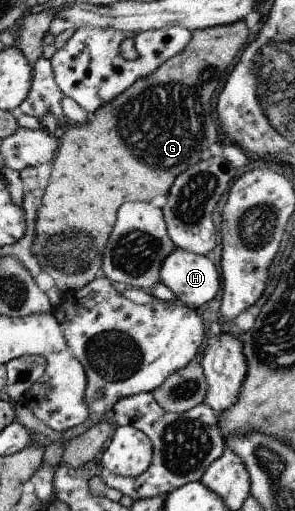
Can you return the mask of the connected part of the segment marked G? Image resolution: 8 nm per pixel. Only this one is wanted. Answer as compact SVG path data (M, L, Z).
M244 20L234 22L233 24L194 30L189 44L178 55L165 61L149 76L137 79L133 85L125 89L125 91L112 101L106 102L98 111L94 112L95 115L93 115L91 121L87 121L85 124L69 126L67 131L65 131L65 135L59 140L59 152L57 158L54 160L45 194L41 199L41 208L37 209L36 239L32 248L32 253L39 260L42 271L55 280L55 286L60 289L63 294L86 287L100 275L104 250L109 240L111 229L113 229L113 223L115 223L115 213L117 213L117 209L121 207L121 203L125 203L125 201L151 201L151 199L157 197L157 195L167 195L170 191L169 187L173 185L175 179L181 173L184 173L189 167L202 161L201 155L203 155L203 151L215 149L219 144L219 125L217 125L215 119L213 119L213 105L211 105L213 93L217 91L219 81L221 81L221 77L225 75L225 71L233 65L233 61L235 61L237 53L241 51L241 47L246 45L247 37L249 37L249 31L247 30L247 25Z

